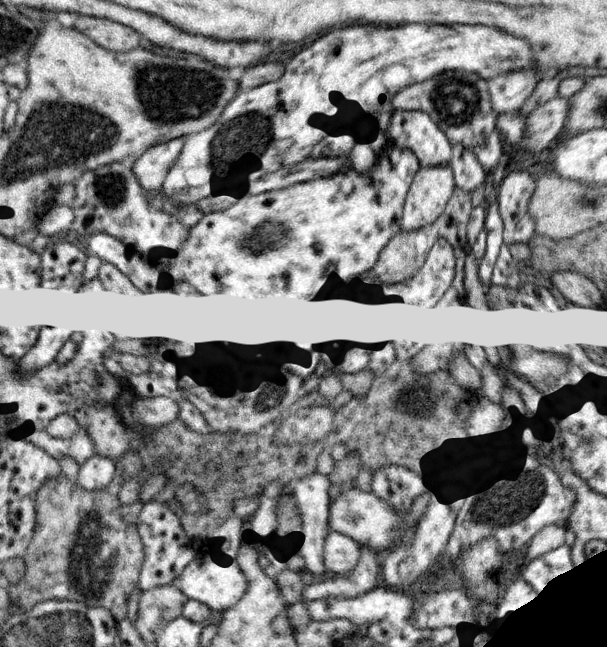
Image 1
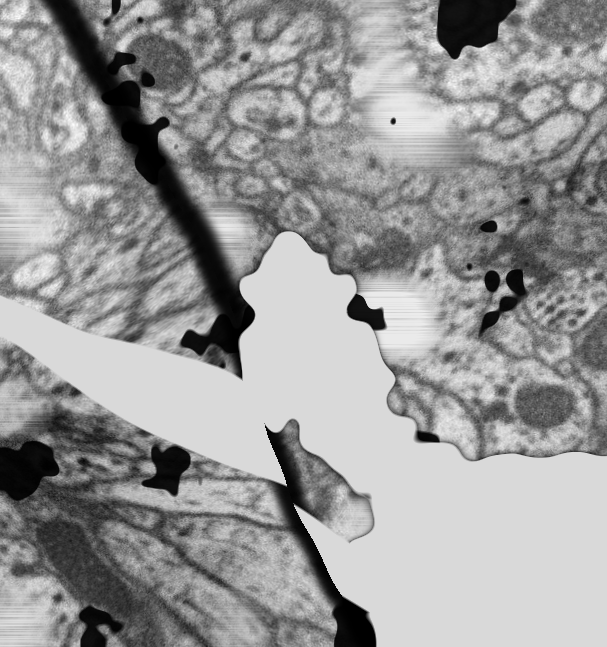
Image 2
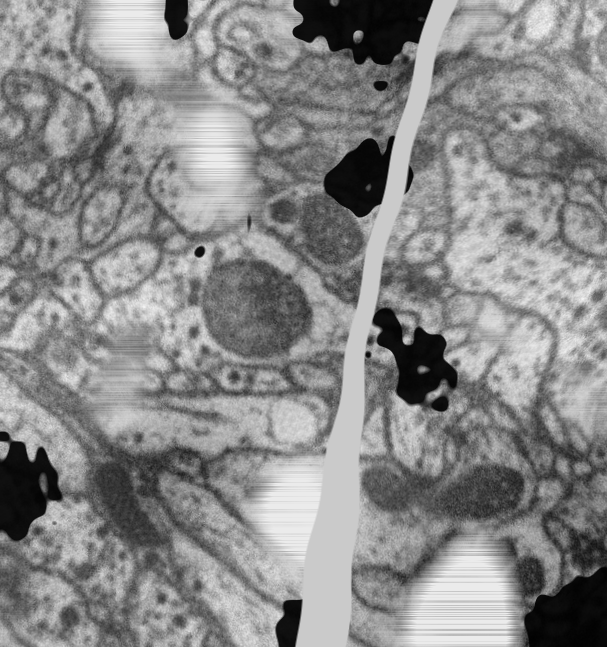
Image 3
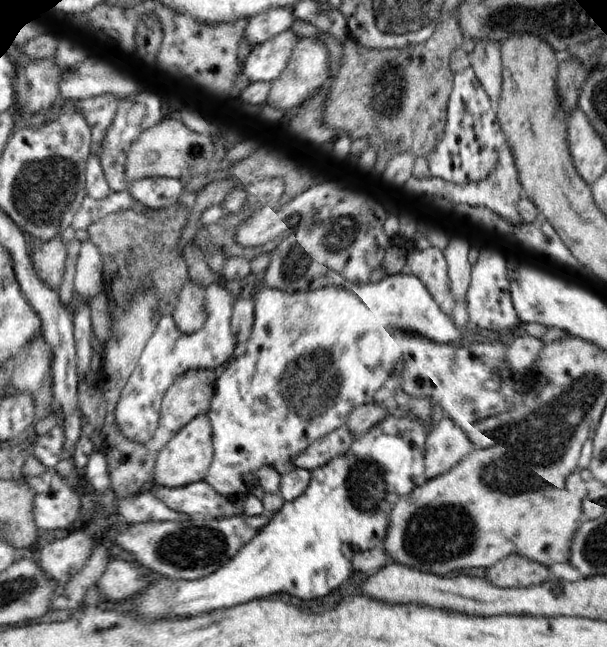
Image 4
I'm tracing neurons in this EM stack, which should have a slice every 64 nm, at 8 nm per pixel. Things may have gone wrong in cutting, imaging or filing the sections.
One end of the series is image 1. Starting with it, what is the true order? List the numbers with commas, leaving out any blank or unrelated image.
1, 4, 3, 2

